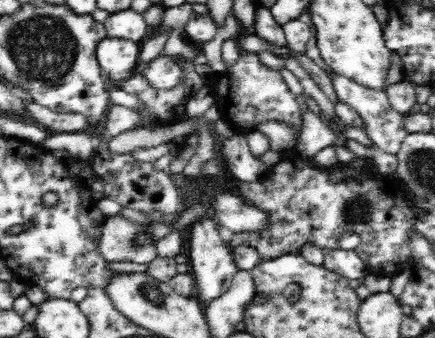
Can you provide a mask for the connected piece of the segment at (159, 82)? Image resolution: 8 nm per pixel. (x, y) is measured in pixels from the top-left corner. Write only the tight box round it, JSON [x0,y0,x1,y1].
[143,54,181,89]

